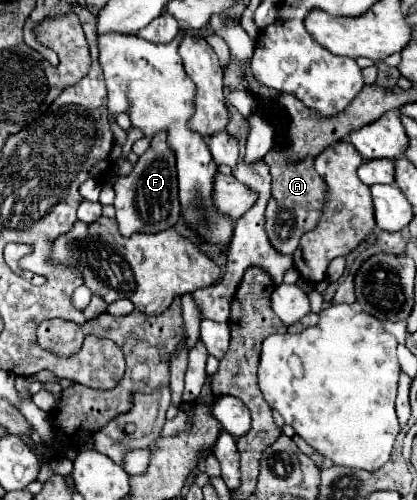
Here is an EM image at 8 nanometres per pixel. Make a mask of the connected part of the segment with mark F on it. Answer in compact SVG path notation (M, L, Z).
M156 134L150 140L150 148L138 158L130 176L114 182L114 208L116 220L122 236L132 236L134 232L160 232L172 228L180 218L180 202L178 202L178 184L176 184L176 166L174 154L166 146L166 134Z

